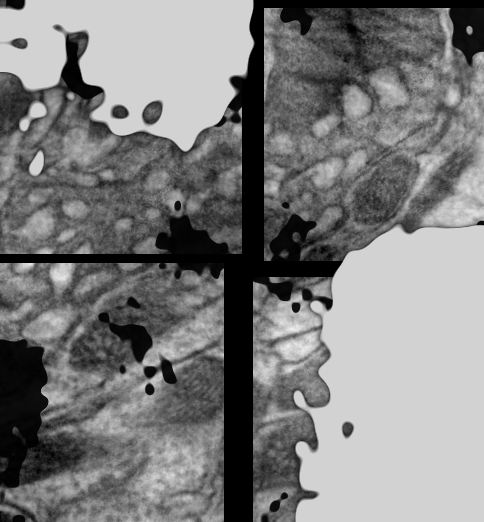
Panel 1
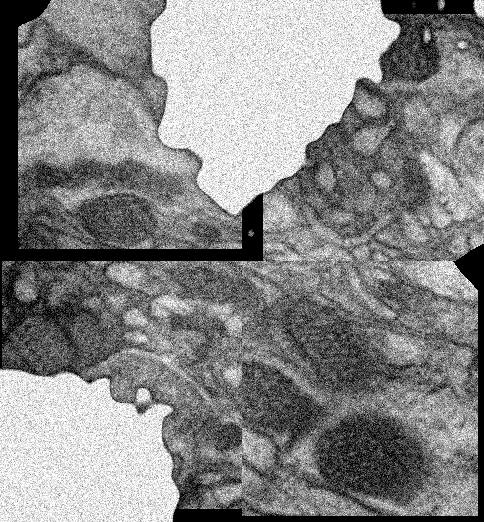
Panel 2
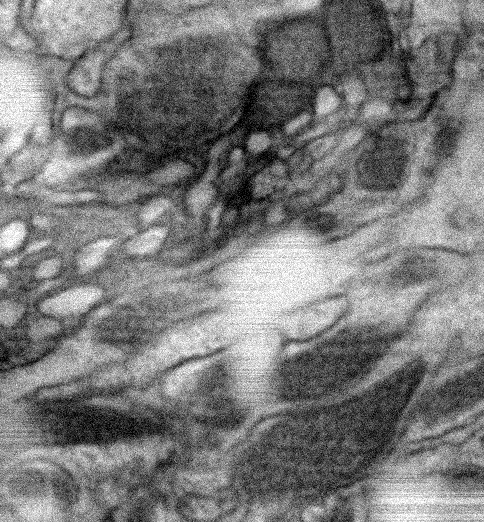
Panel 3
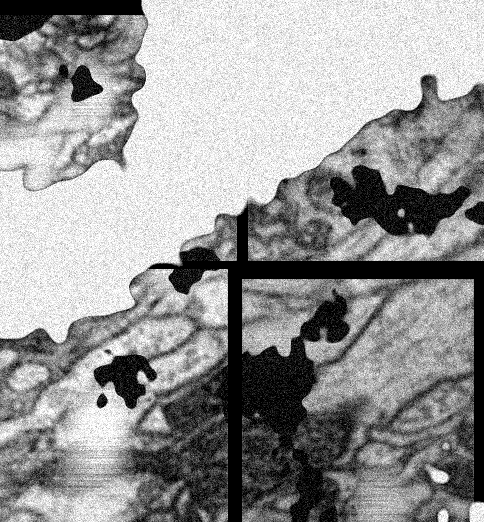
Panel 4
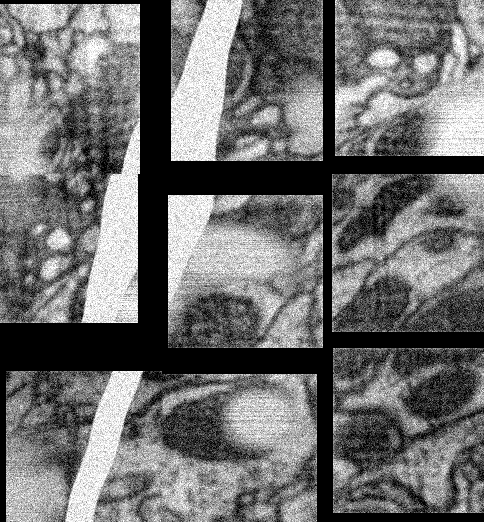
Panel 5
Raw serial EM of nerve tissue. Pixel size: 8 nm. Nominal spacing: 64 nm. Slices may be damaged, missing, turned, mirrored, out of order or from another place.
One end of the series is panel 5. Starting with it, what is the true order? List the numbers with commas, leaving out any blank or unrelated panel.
5, 2, 1, 3, 4

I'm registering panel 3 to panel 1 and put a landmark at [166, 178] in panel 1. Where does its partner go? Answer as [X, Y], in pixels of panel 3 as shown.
[209, 189]

